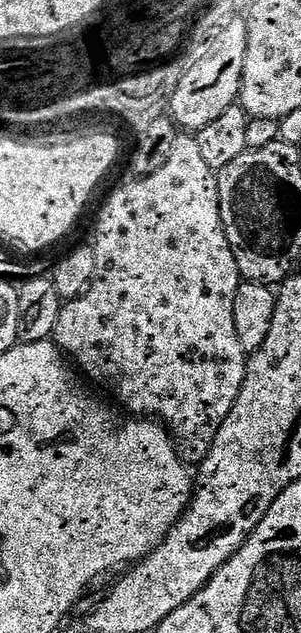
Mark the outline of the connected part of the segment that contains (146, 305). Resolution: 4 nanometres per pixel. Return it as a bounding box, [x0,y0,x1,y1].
[51,133,247,465]

